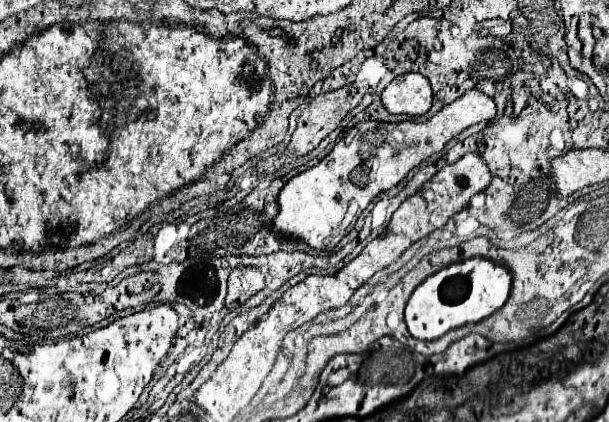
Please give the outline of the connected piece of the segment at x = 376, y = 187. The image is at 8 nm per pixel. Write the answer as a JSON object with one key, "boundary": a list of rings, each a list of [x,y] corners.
{"boundary":[[[472,89],[442,107],[426,123],[378,123],[360,121],[348,141],[340,139],[334,149],[312,169],[292,177],[278,193],[280,211],[274,219],[274,231],[298,237],[314,249],[332,249],[356,223],[358,215],[382,191],[396,187],[410,169],[440,153],[450,139],[480,121],[490,121],[496,115],[496,103],[488,95]]]}

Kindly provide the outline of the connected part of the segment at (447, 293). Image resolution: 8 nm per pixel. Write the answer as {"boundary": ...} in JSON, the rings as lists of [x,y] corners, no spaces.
{"boundary":[[[484,257],[466,259],[440,269],[426,277],[406,303],[404,315],[410,335],[422,341],[436,341],[452,329],[484,321],[506,303],[510,295],[510,279],[512,277],[504,265],[492,263]]]}

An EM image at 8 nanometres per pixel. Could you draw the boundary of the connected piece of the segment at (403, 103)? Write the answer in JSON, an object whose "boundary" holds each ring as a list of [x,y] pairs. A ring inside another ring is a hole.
{"boundary":[[[404,73],[396,77],[384,91],[382,103],[390,113],[404,115],[426,115],[432,105],[430,81],[420,73]]]}

